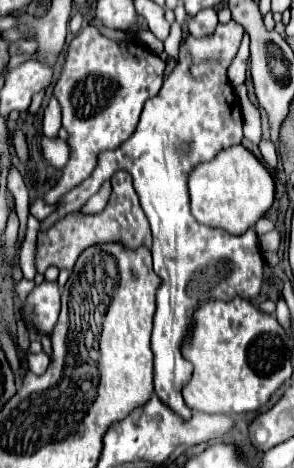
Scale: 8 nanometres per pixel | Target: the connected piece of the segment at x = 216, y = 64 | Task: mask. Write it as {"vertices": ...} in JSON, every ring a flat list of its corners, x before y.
{"vertices":[[237,22,219,24,213,36,187,36,179,52,179,64,165,78,157,96,145,102,135,134,113,152,103,152,99,164,81,186,61,196,55,212,41,222,39,230,77,212,105,180,117,170,127,170,133,178,135,192,153,232,153,270,159,274,157,310,153,320,151,348,155,354,155,392,179,416,191,418,191,410,183,402,181,386,191,379,192,364,181,360,181,344,191,328,191,314,209,300,231,300,235,296,253,300,265,284,265,258,257,246,253,228,233,236,219,228,201,226,189,212,187,174,201,162,211,160,223,148,241,144,243,116,235,102,233,88,227,78,227,68,235,58,243,38,243,28]]}

